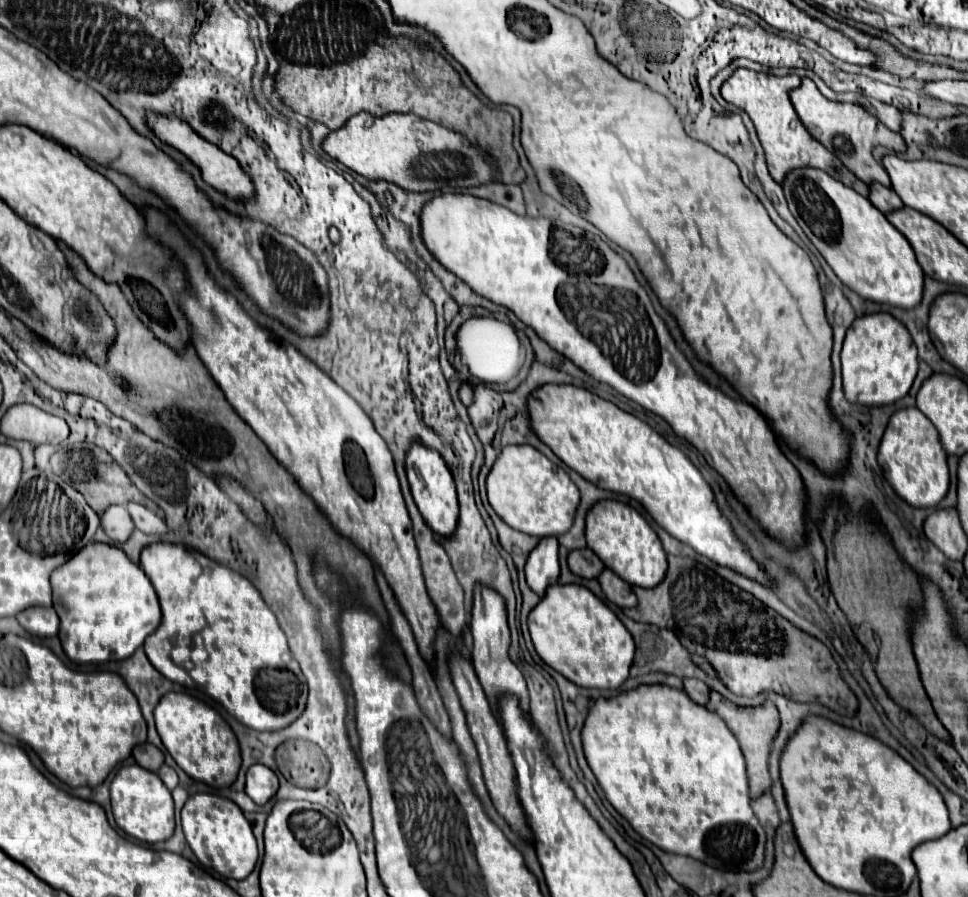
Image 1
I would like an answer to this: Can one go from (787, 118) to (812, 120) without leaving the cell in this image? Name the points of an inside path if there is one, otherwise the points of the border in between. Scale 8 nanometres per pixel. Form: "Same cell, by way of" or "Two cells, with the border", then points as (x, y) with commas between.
Two cells, with the border (802, 78), (801, 86), (795, 88), (790, 93), (791, 102), (801, 119), (802, 125), (817, 142), (825, 146), (844, 165)

